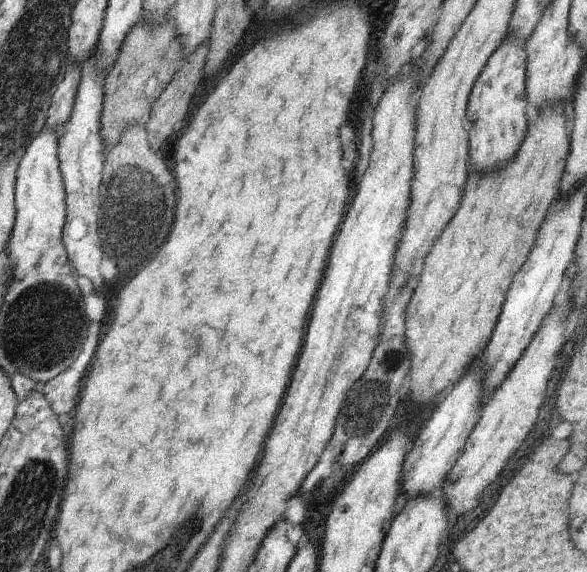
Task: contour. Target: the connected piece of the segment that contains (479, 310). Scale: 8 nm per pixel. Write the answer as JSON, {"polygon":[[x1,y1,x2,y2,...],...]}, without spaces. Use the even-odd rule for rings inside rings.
{"polygon":[[558,103,558,105,542,107,542,111,538,113,536,121,529,124,528,131,526,131,526,139,522,141,518,153,514,155,514,159,510,159,510,163,506,163,506,167,504,167,502,171,494,171,494,173,469,172,468,181,466,181,466,187,464,187,464,193,462,194,460,202,460,209,458,209,456,215,450,219,450,223,446,225,446,229,442,231,442,235,436,239,434,247,430,249,430,253,428,253,424,260,424,267,417,277,418,286,413,291,404,312,406,327,406,339,404,339,404,343,406,343,408,351,410,351,410,372,404,389,404,399,408,399,408,402,410,400,410,402,412,401,413,404,416,405,420,403,421,406,419,406,418,409,424,410,426,407,429,408,432,402,437,403,443,394,451,387,454,387,454,384,458,383,458,380,462,379,462,377,468,373,472,362,484,351,484,348,488,345,488,341,490,341,514,275,520,271,520,267,524,265,526,258,530,255,530,251,532,251,532,247,534,247,534,243,536,243,536,235,538,235,538,231,540,231,540,225,542,225,542,221,546,219,547,212,551,209,551,205,556,201,559,195,559,186,570,151,570,131,568,131,568,127,566,127,568,117,566,117,566,113,564,112,564,106,565,105,562,105,562,103]]}

